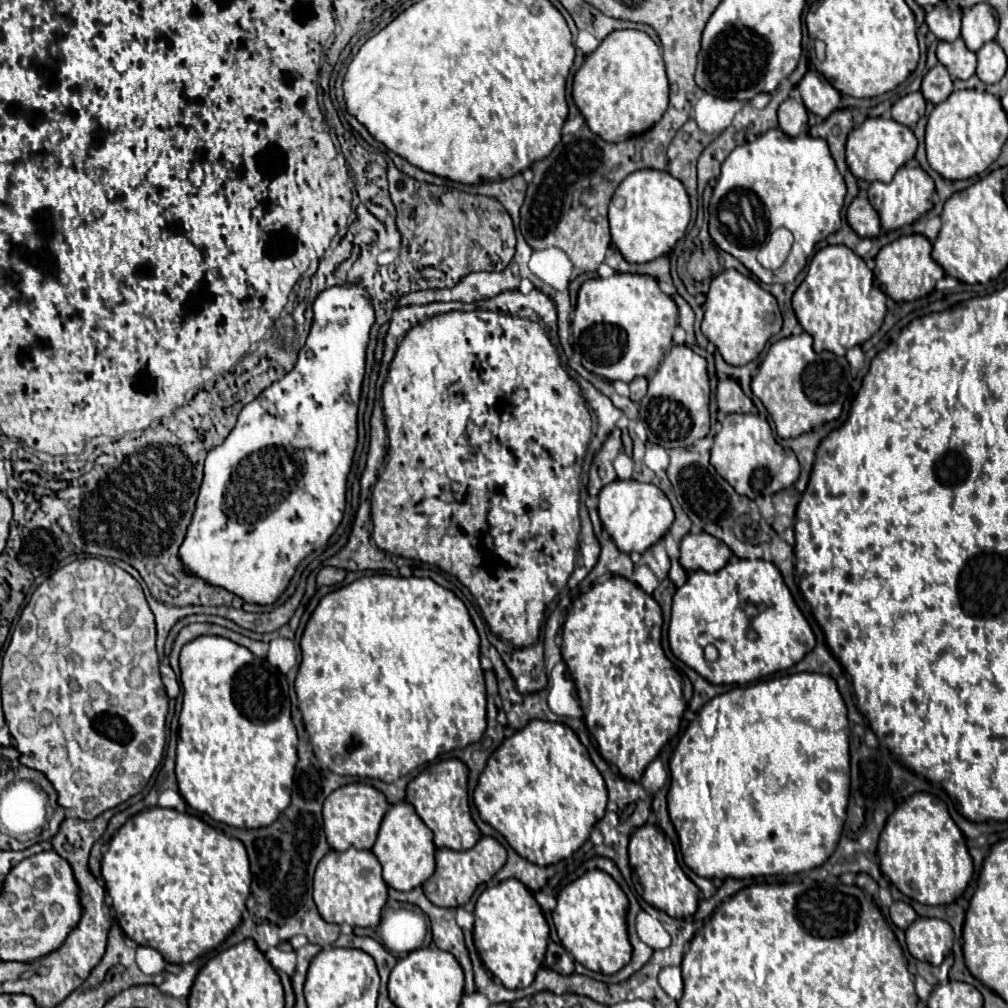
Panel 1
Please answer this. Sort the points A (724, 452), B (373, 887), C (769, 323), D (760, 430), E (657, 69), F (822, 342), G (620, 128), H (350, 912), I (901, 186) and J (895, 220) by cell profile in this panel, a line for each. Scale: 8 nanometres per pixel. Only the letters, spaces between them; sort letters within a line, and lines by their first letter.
A D
B H
C
E G
F
I J

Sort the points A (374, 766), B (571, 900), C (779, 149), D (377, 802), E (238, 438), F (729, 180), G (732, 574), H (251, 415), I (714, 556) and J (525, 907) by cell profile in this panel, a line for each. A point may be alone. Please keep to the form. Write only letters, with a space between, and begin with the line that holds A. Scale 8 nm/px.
A
B
C F
D
E H
G
I
J

